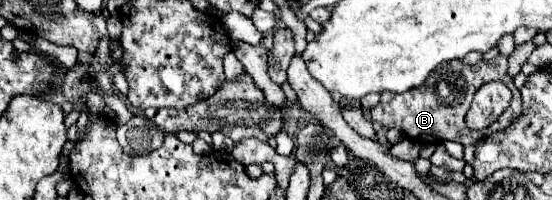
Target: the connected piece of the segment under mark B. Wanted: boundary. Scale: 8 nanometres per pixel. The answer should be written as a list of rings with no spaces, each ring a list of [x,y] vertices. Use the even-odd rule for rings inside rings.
[[[498,54],[494,60],[480,60],[472,66],[464,64],[462,60],[446,62],[438,68],[440,72],[434,70],[434,74],[430,74],[430,78],[426,78],[426,82],[422,86],[416,86],[414,90],[406,90],[402,94],[382,92],[382,100],[378,106],[370,110],[370,118],[382,122],[388,128],[400,128],[416,144],[436,144],[442,140],[456,140],[456,142],[462,142],[464,146],[476,144],[478,140],[484,138],[484,134],[490,134],[492,130],[504,130],[514,120],[514,116],[522,114],[520,90],[514,86],[512,78],[506,74],[506,68],[508,68],[508,62],[506,62],[506,56],[502,54]],[[490,80],[502,80],[512,90],[512,102],[506,108],[506,112],[502,112],[502,116],[488,128],[470,130],[464,122],[464,116],[470,108],[474,92]]]

